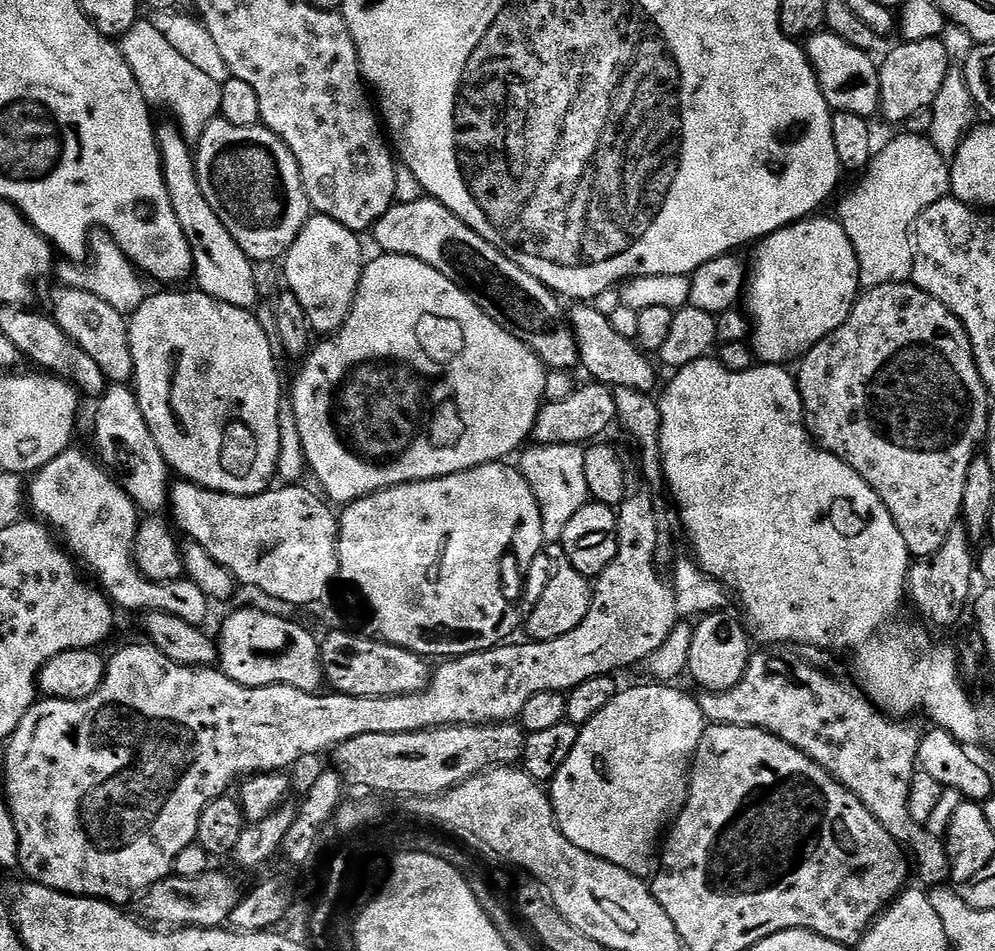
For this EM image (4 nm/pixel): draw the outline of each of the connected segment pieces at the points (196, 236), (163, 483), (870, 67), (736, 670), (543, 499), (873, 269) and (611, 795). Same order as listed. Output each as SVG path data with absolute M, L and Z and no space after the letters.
M161 123L156 129L162 174L166 182L166 190L170 194L170 206L174 206L174 214L178 218L178 226L182 226L182 234L186 234L186 242L190 242L192 276L196 278L200 276L199 291L239 308L255 309L256 299L260 296L260 288L256 285L257 265L244 253L242 246L238 246L234 234L230 234L230 230L226 230L226 226L222 226L222 218L218 218L218 214L214 214L214 210L210 210L210 202L206 202L206 198L202 194L202 186L198 186L193 145L181 134L175 123L168 123L164 125Z
M123 384L109 385L97 404L94 414L94 438L100 462L111 471L125 475L122 478L124 488L141 513L161 513L168 504L170 469L162 458L154 434L150 433L150 428L146 425L135 391Z
M827 30L807 37L806 51L829 108L869 118L877 115L880 107L880 70L869 53L858 50L858 46L850 46L850 42L842 42L838 34Z
M728 610L707 613L695 621L692 630L687 675L692 676L693 682L698 686L697 689L705 692L730 690L738 686L738 682L742 682L742 674L746 674L750 655L750 647L748 648L750 632L739 615L731 616L730 613Z
M536 444L531 447L525 447L519 453L518 467L526 482L530 482L530 490L534 490L534 498L542 514L545 545L559 544L562 530L566 530L570 518L574 518L574 514L590 502L586 486L585 449L579 444Z
M901 134L896 136L884 149L877 151L869 162L868 167L862 173L860 185L845 198L840 204L840 213L838 219L840 225L846 230L846 238L850 238L850 242L854 246L854 254L858 258L858 266L860 267L860 286L861 289L867 290L874 286L882 286L883 284L902 284L911 281L912 278L912 254L914 251L914 229L916 227L916 219L922 214L922 210L926 210L934 202L945 199L949 195L952 187L952 174L950 171L949 161L932 145L931 140L927 136L910 136Z
M640 684L637 688L628 688L617 691L614 702L602 710L590 722L586 722L578 734L578 742L574 750L570 750L570 758L562 762L562 770L550 782L550 799L552 802L552 812L556 815L556 824L582 850L610 862L614 866L622 866L622 870L644 874L648 868L648 863L652 860L652 851L657 851L658 845L662 840L662 833L669 827L670 822L675 821L680 811L684 808L684 801L688 799L688 781L690 779L690 769L692 757L698 750L698 742L702 742L702 734L706 727L706 721L700 709L699 699L695 695L687 696L680 688L667 688L664 684Z

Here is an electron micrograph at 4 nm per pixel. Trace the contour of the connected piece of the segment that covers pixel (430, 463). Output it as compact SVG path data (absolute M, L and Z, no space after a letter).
M380 254L377 257L373 264L371 261L365 267L352 312L346 318L346 322L331 338L321 339L324 341L320 345L317 343L303 357L304 365L301 366L290 393L294 418L298 424L298 435L302 438L307 471L311 475L312 472L316 475L317 482L324 487L323 495L333 505L340 504L339 506L347 506L360 496L368 496L390 486L433 480L458 474L462 470L470 470L474 466L507 461L508 455L512 451L515 453L525 443L524 438L526 440L531 435L536 415L540 413L540 406L544 400L546 371L540 359L521 340L514 338L514 334L510 334L489 318L465 292L458 290L458 286L450 282L450 278L438 274L438 270L426 266L426 262L409 256Z

